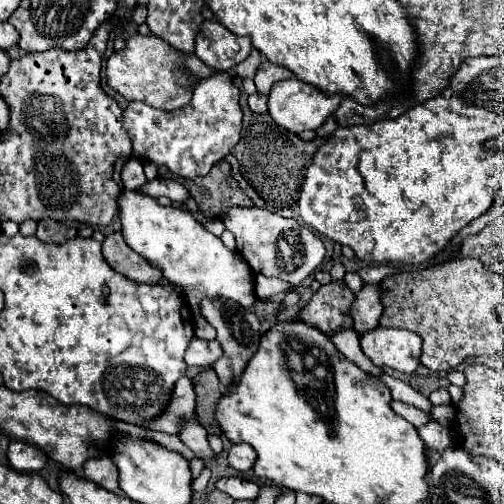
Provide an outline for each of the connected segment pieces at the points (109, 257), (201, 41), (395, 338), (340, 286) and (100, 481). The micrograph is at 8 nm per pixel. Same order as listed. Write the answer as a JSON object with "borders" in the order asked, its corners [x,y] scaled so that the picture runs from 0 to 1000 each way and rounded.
{"borders":[[[[240,462],[212,466],[204,478],[204,510],[216,522],[220,534],[232,542],[244,542],[244,550],[268,558],[268,562],[315,562],[323,554],[323,542],[315,530],[292,522],[276,502],[268,502],[240,470]]],[[[403,42],[387,73],[387,109],[431,141],[454,141],[498,105],[498,81],[450,62],[435,42]]],[[[744,649],[716,665],[716,692],[720,700],[748,724],[748,728],[776,728],[796,740],[823,740],[831,728],[831,704],[835,704],[835,673],[831,665],[808,657],[808,653],[760,653]]],[[[657,558],[621,585],[597,621],[597,637],[629,649],[641,661],[700,649],[692,621],[700,593],[704,581],[685,565],[685,558]]],[[[196,907],[196,911],[177,911],[165,923],[165,942],[185,954],[188,962],[232,978],[236,958],[232,958],[232,927],[216,907]]]]}

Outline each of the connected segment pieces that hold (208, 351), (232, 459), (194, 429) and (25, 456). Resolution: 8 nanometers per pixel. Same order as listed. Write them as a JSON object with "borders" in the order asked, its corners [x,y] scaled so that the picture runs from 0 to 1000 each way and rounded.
{"borders":[[[[383,669],[367,696],[367,720],[387,728],[419,728],[438,704],[442,692],[431,677],[403,677],[395,669]]],[[[474,879],[474,883],[462,883],[458,895],[454,895],[454,923],[470,935],[494,935],[506,919],[510,903],[506,903],[506,891],[490,879]]],[[[367,831],[355,855],[355,871],[403,915],[423,907],[423,895],[411,879],[411,855],[403,855],[403,847],[391,839],[391,831]]],[[[26,875],[18,883],[14,907],[34,935],[69,938],[93,923],[93,903],[85,895],[77,895],[77,887],[62,883],[62,879],[46,879],[46,875]]]]}

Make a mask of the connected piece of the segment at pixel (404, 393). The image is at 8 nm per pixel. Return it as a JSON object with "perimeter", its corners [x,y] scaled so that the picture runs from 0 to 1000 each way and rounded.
{"perimeter":[[[760,744],[756,756],[772,768],[784,796],[804,796],[804,800],[815,800],[815,804],[855,819],[855,796],[847,788],[839,788],[831,776],[823,776],[819,768],[812,768],[808,760],[800,760],[800,756],[784,752],[784,748],[772,748],[772,744]]]}

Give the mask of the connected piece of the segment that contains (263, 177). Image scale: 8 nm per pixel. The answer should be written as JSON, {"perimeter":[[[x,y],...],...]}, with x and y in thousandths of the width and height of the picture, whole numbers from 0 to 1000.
{"perimeter":[[[478,177],[478,216],[482,216],[482,260],[478,280],[458,296],[458,335],[474,371],[502,395],[510,411],[534,419],[558,419],[581,411],[593,395],[593,379],[605,355],[605,335],[641,280],[597,280],[585,264],[554,252],[538,228],[502,224],[490,208],[490,185]]]}

